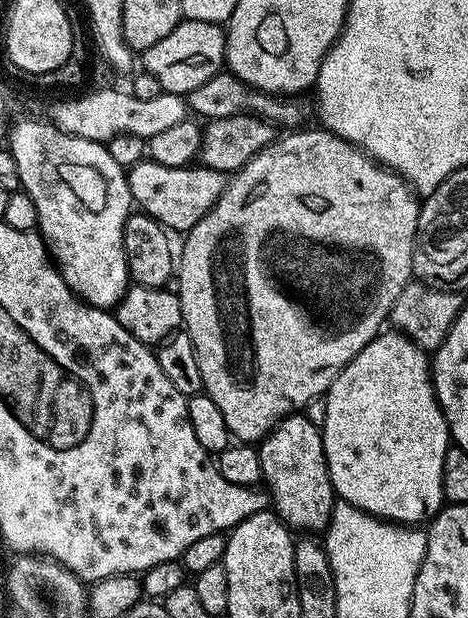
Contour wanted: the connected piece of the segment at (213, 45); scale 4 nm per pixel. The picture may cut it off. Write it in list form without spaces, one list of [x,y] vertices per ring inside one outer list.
[[[181,20],[169,36],[164,36],[162,40],[157,40],[153,48],[142,51],[141,66],[146,73],[157,76],[161,80],[161,88],[165,94],[191,94],[193,88],[201,88],[205,80],[213,80],[224,69],[227,61],[227,32],[220,23],[206,22],[205,20]]]

